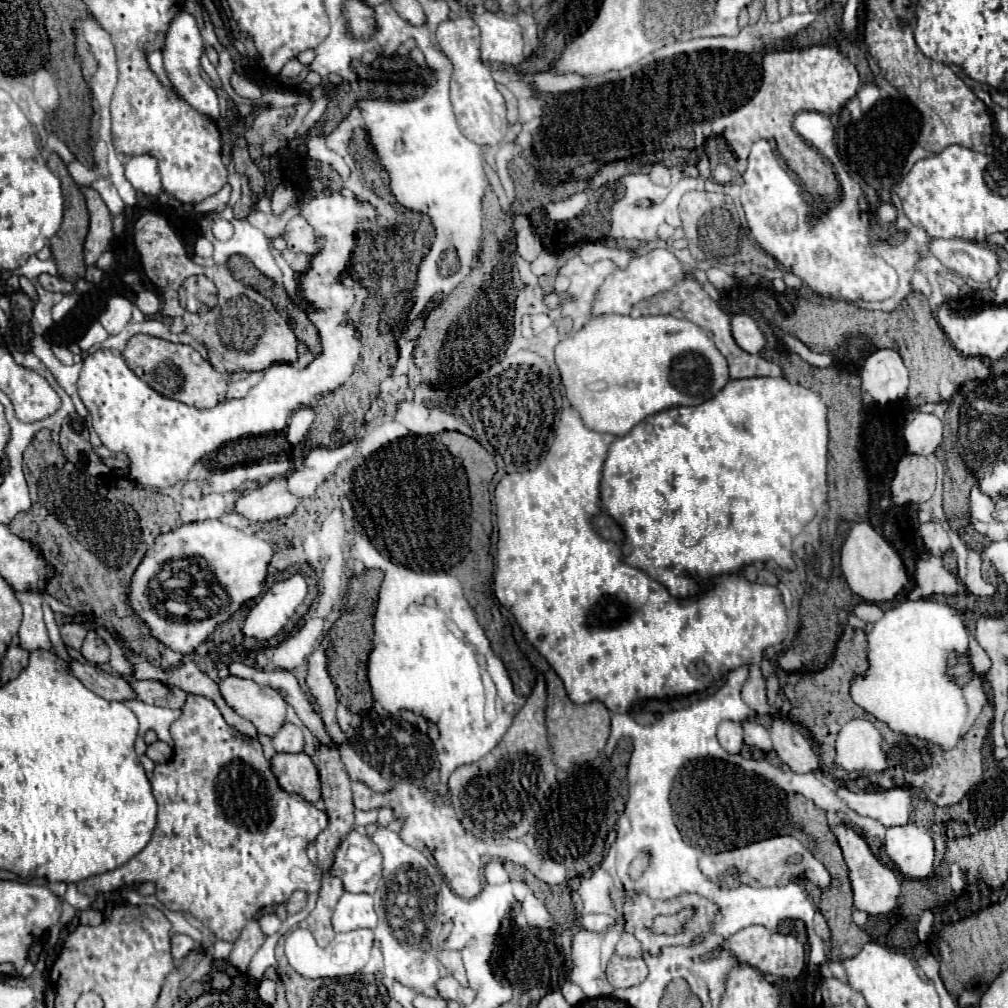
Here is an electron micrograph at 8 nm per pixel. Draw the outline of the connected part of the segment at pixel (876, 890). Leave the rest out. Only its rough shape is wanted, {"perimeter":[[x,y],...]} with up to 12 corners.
{"perimeter":[[853,828],[835,836],[849,866],[855,908],[887,914],[899,880]]}

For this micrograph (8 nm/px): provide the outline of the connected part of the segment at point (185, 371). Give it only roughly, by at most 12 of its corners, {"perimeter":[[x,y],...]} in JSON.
{"perimeter":[[137,334],[127,366],[155,392],[213,408],[229,376],[195,348]]}

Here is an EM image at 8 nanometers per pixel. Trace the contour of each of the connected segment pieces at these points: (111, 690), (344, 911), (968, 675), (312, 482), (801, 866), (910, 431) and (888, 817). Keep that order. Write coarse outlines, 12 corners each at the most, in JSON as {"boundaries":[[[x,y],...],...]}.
{"boundaries":[[[71,662],[69,670],[105,700],[137,700],[127,678]],[[345,892],[335,932],[375,928],[373,896]],[[951,654],[947,674],[957,686],[973,678],[967,658]],[[355,440],[311,448],[303,468],[287,478],[289,492],[313,496]],[[793,836],[719,854],[703,874],[721,888],[785,886],[831,874]],[[917,412],[903,438],[907,452],[931,456],[943,440],[943,422]],[[913,790],[837,792],[857,814],[887,828],[913,818]]]}

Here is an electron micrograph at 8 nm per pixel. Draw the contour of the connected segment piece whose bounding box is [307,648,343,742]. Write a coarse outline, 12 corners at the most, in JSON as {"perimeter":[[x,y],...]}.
{"perimeter":[[325,648],[309,656],[307,686],[335,742],[337,724],[337,688],[329,676]]}

